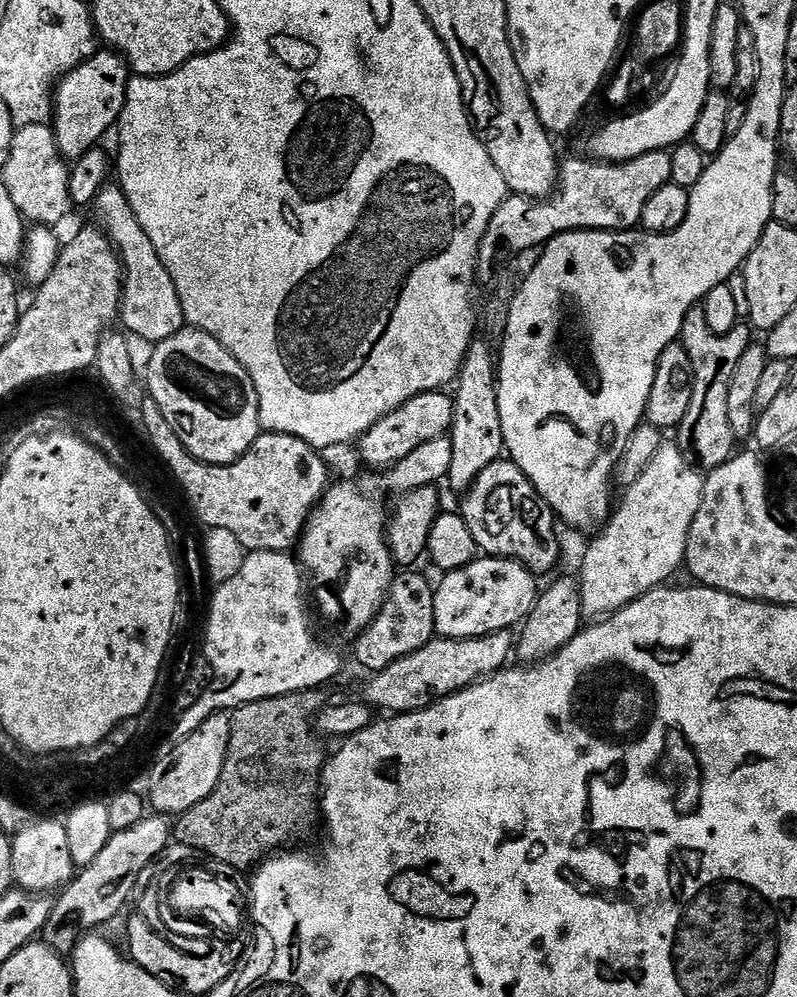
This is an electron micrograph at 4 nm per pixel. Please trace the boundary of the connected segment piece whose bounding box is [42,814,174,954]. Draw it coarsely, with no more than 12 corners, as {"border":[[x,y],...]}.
{"border":[[163,814],[113,832],[55,897],[43,943],[70,954],[165,855]]}

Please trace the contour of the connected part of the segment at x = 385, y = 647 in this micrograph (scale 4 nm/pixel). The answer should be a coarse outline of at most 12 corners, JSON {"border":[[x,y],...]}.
{"border":[[393,575],[378,614],[355,637],[368,674],[436,636],[434,584]]}

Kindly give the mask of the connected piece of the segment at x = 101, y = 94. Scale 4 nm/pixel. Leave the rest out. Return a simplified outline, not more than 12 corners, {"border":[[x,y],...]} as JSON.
{"border":[[97,50],[60,79],[50,127],[75,162],[119,125],[128,63]]}

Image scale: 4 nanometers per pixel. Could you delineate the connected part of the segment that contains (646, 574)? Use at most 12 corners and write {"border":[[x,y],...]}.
{"border":[[661,442],[580,560],[588,618],[681,571],[705,477]]}

